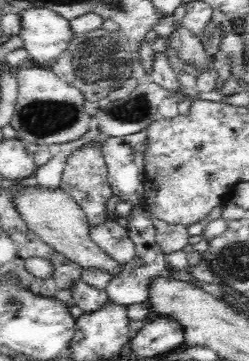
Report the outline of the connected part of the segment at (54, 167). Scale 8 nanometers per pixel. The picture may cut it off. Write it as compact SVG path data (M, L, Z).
M99 127L88 130L80 139L74 139L68 143L61 144L60 151L44 165L37 168L34 173L37 183L44 188L50 190L60 188L61 175L66 163L66 157L72 153L74 149L80 149L84 144L92 142L94 139L100 138L101 130Z

